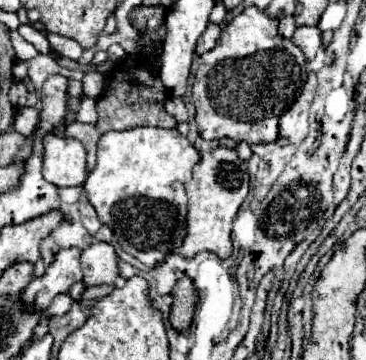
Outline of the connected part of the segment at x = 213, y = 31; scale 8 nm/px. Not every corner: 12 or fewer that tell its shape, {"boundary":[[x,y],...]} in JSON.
{"boundary":[[208,23],[196,43],[196,55],[218,43],[220,25]]}

